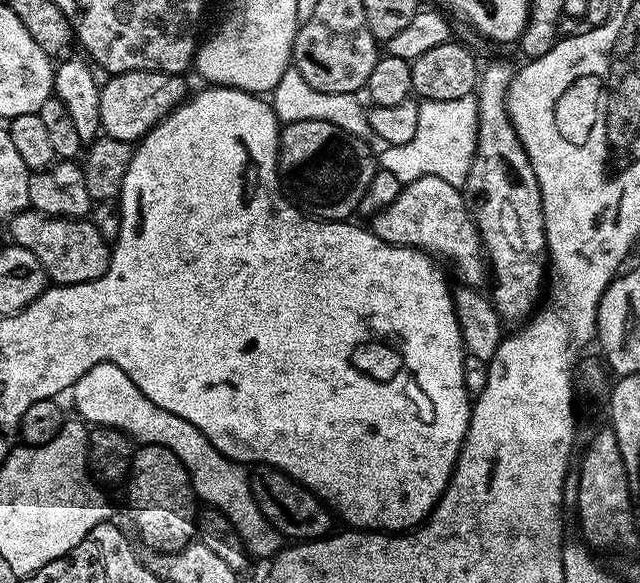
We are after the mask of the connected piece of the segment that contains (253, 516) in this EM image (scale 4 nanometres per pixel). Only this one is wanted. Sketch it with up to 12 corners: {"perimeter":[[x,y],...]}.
{"perimeter":[[108,361],[69,390],[91,427],[160,445],[252,558],[285,538],[253,507],[249,473]]}

